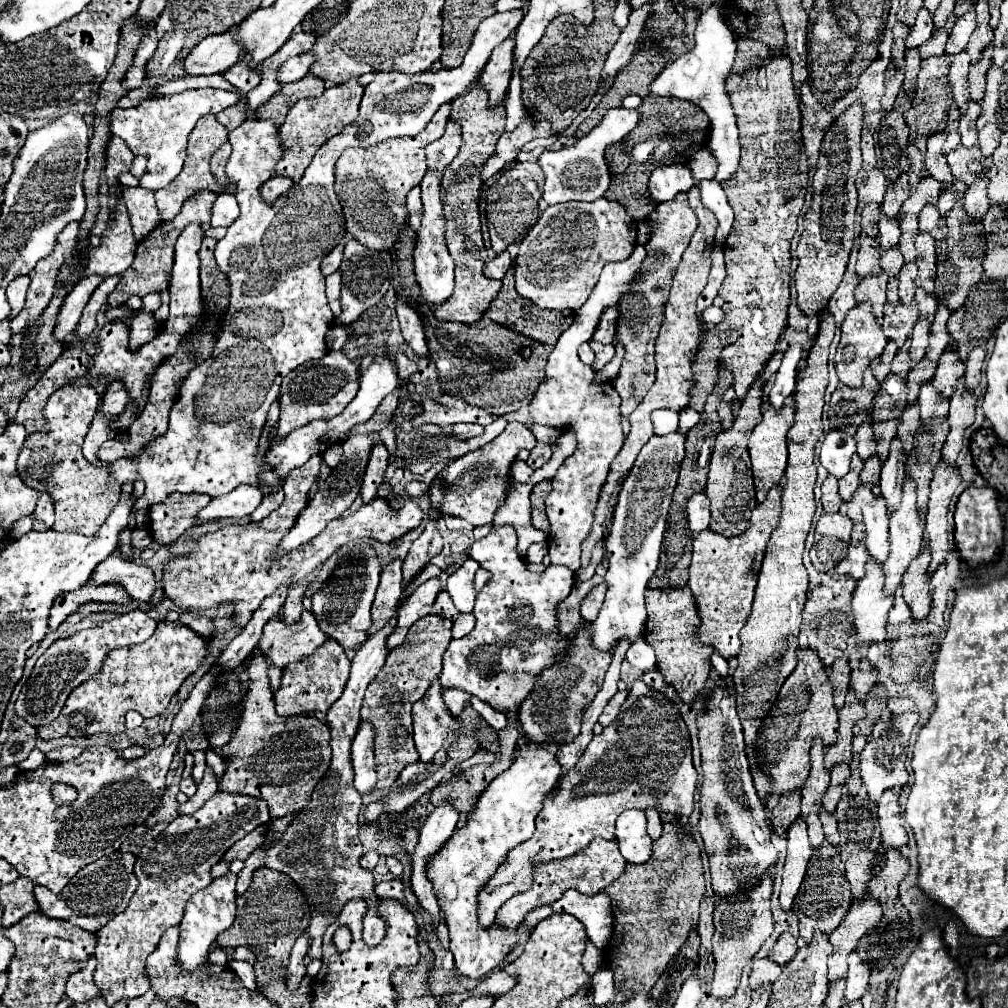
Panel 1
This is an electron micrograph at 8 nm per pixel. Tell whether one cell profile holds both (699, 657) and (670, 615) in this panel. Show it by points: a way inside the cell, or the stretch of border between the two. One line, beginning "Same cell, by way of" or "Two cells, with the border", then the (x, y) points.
Same cell, by way of (680, 638)

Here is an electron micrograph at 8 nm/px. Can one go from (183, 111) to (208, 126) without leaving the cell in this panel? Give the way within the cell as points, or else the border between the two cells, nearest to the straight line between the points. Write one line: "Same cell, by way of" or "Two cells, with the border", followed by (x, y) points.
Two cells, with the border (159, 190), (167, 187), (183, 170), (184, 162), (187, 158), (188, 138), (195, 125), (199, 122), (199, 119), (208, 114), (215, 114)

